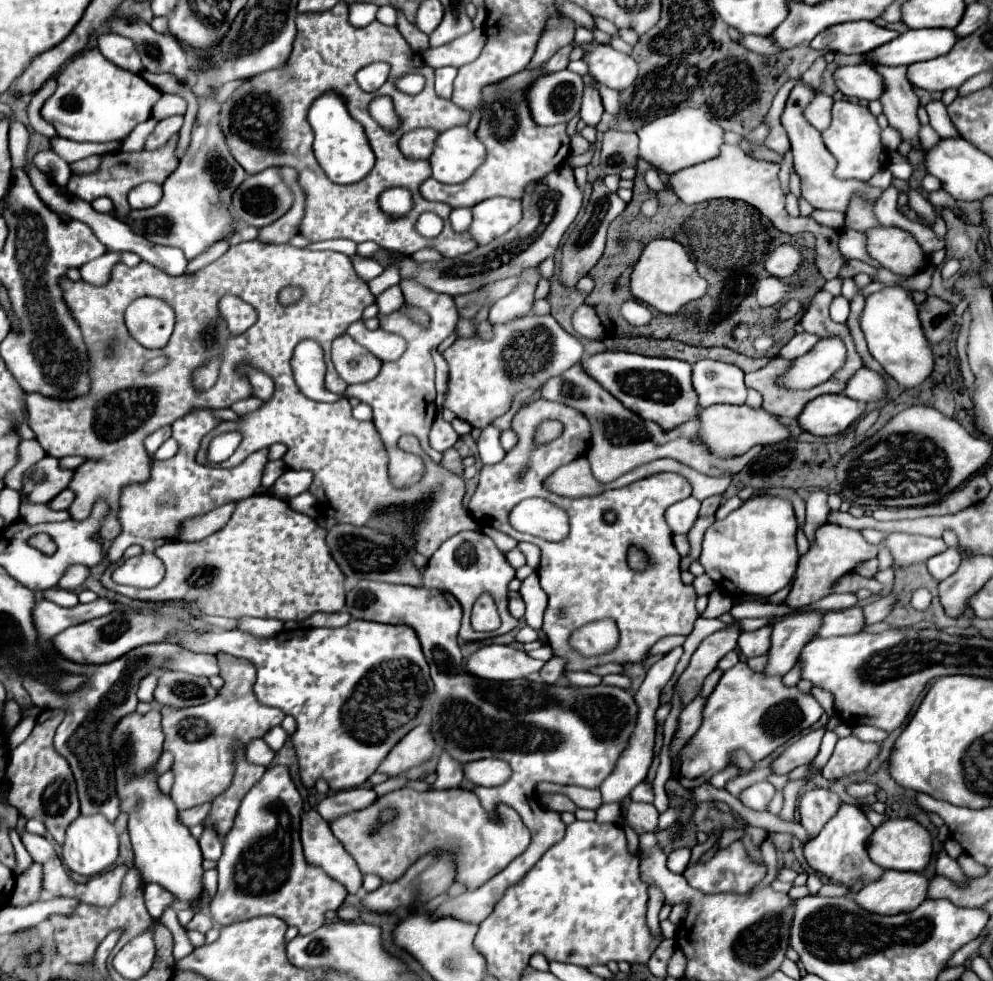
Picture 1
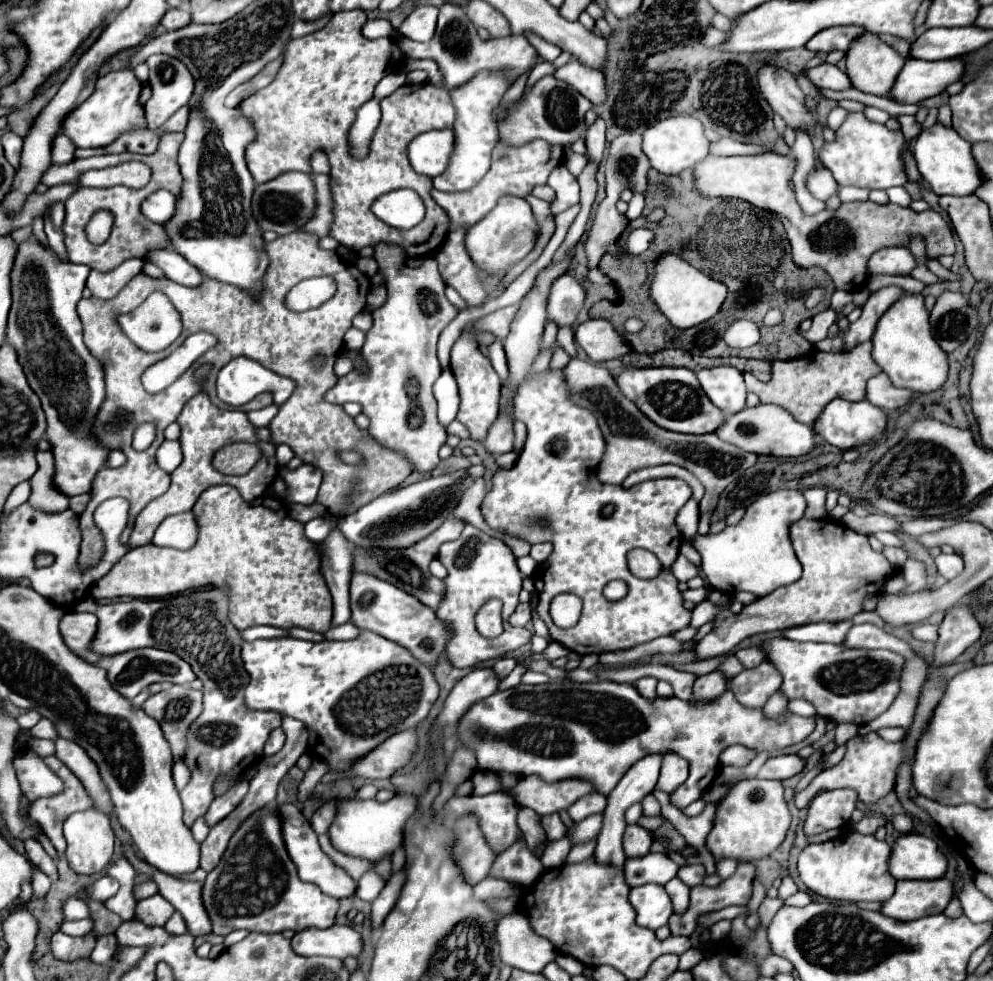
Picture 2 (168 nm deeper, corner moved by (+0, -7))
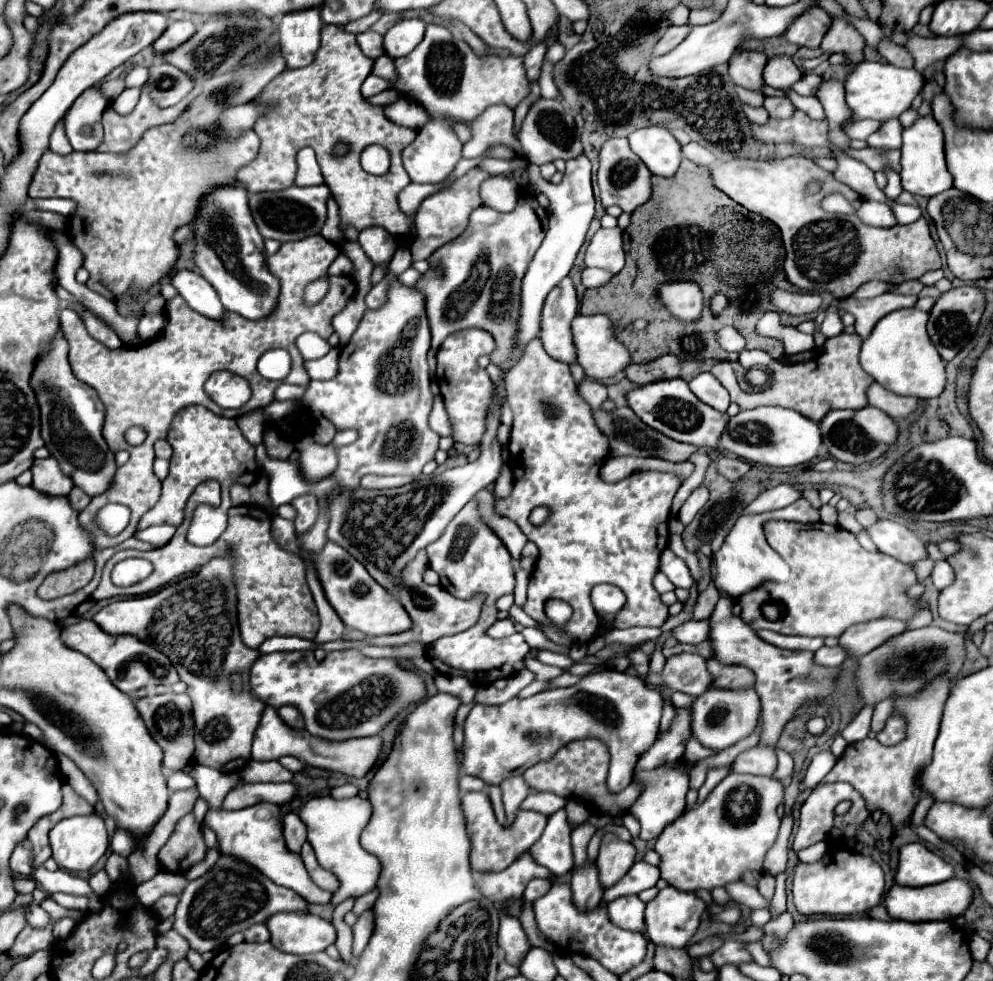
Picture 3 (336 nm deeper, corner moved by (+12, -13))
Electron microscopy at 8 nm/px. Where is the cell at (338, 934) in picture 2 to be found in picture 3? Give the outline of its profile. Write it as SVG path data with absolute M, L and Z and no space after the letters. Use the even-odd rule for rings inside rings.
M276 913L266 921L270 941L284 953L308 955L326 951L336 941L332 923L310 913Z

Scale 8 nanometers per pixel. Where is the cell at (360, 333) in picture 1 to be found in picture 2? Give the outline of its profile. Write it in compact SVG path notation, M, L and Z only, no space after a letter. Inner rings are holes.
M354 327L348 329L346 335L344 335L344 347L348 351L358 351L362 345L364 345L364 333L358 331L358 329L354 329Z

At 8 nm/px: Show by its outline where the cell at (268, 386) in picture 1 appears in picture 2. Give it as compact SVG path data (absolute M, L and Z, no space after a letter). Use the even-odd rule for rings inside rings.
M238 357L224 365L216 380L217 396L232 407L239 407L252 401L262 391L274 393L274 403L282 405L294 393L296 383L264 369L256 361Z

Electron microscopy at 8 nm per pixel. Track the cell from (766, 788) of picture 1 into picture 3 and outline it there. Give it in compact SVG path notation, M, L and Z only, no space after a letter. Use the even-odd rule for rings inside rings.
M730 773L700 807L684 811L658 837L654 849L662 857L662 879L680 891L694 891L738 881L746 869L762 869L762 859L778 835L776 807L782 799L784 787L780 781Z

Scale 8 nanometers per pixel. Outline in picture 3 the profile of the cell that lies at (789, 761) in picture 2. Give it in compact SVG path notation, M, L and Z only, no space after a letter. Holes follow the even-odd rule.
M772 747L746 749L744 753L740 753L734 759L732 771L760 775L760 777L772 777L776 771L776 751Z

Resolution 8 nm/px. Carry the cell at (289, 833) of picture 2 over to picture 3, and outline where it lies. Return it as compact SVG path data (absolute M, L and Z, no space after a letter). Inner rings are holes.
M258 803L258 805L246 807L246 809L238 809L238 811L224 811L224 809L208 811L204 821L208 827L212 827L216 831L222 853L230 853L238 859L244 859L246 863L250 863L252 867L262 871L266 877L270 877L276 885L296 891L308 903L330 903L332 893L320 891L320 887L316 887L316 883L312 883L312 879L308 879L308 871L304 871L304 861L300 859L300 855L298 853L292 855L292 853L288 853L288 847L284 847L280 819L282 819L282 811L278 805Z

